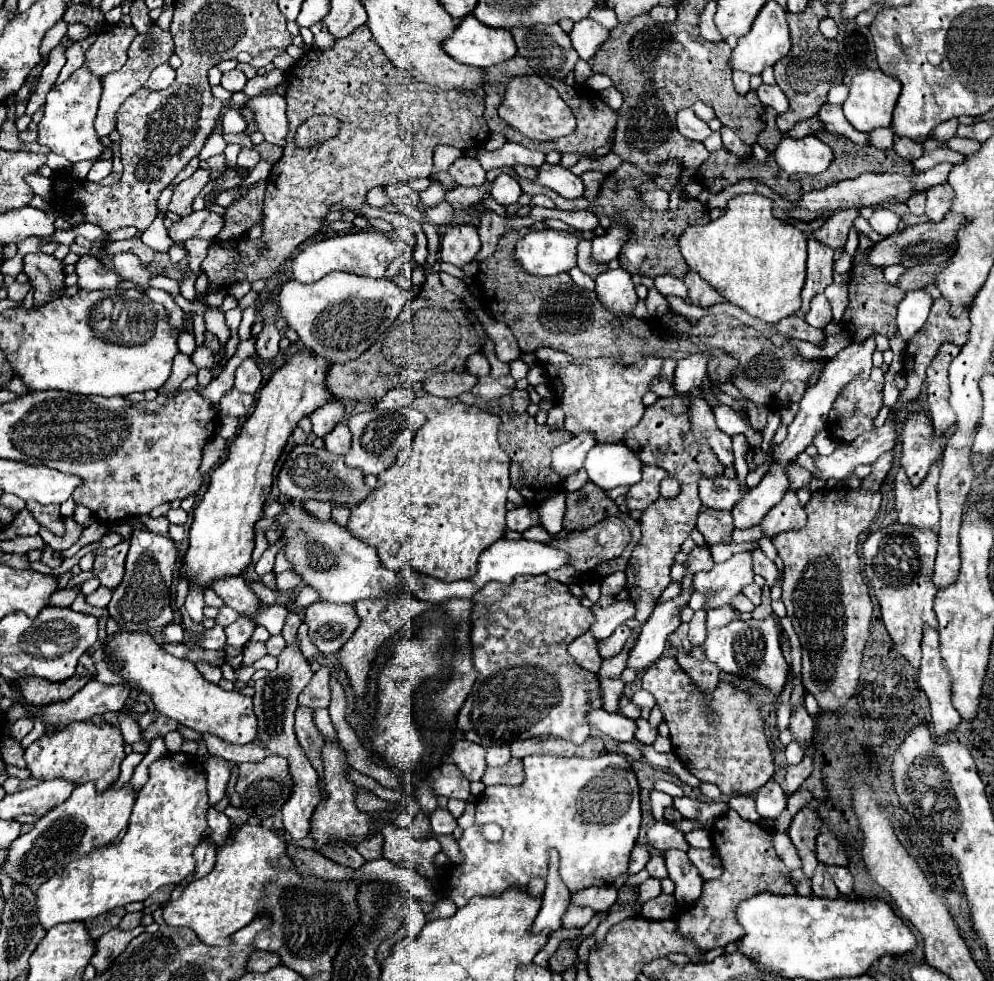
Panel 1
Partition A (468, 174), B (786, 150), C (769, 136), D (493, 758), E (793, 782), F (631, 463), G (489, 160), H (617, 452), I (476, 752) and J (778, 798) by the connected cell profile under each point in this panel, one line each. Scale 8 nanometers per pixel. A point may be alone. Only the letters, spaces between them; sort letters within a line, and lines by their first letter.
A
B
C
D
E
F H
G
I
J

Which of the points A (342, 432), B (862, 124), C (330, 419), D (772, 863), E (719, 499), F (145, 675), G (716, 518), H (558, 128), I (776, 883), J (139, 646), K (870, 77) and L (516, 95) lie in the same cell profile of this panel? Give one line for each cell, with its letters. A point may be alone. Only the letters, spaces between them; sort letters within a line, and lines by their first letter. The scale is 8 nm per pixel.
A
B K
C
D I
E
F J
G
H L

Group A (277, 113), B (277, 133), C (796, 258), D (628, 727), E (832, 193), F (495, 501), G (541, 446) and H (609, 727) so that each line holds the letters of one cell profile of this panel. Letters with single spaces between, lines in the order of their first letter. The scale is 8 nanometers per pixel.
A B
C
D H
E
F
G

